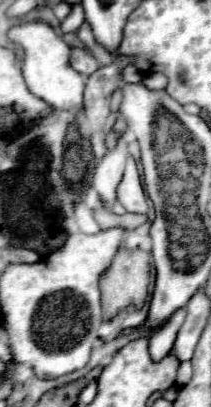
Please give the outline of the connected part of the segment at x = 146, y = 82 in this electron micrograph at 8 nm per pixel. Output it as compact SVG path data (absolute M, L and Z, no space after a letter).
M158 73L146 75L146 77L142 79L142 85L144 85L146 89L150 89L150 91L158 91L158 89L164 89L164 87L166 87L166 77L164 77L164 75L158 75Z

